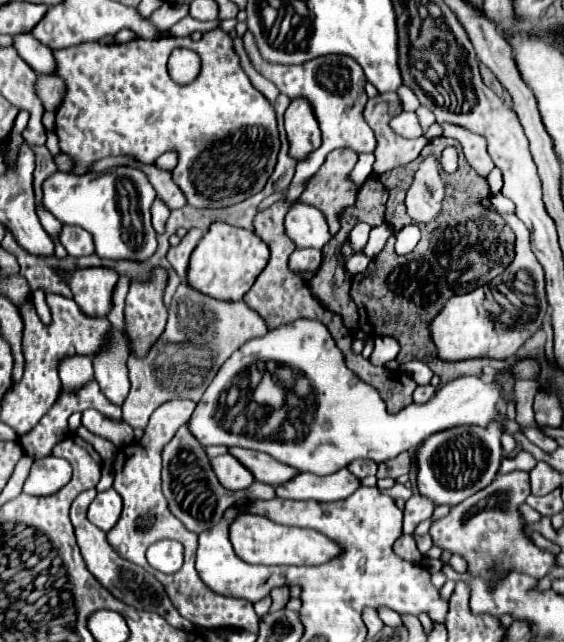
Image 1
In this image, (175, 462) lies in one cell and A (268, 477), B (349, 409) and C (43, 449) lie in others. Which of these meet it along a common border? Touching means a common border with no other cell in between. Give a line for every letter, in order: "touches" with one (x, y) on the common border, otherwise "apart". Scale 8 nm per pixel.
A: touches (265, 483)
B: touches (194, 436)
C: apart

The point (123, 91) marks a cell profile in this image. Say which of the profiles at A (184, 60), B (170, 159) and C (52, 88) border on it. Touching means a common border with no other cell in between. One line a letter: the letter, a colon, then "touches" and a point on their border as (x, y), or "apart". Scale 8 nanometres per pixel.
A: touches (167, 63)
B: touches (169, 151)
C: touches (65, 89)

